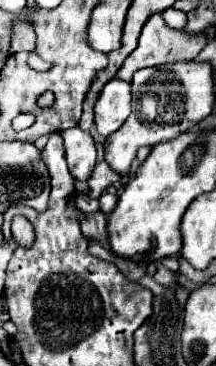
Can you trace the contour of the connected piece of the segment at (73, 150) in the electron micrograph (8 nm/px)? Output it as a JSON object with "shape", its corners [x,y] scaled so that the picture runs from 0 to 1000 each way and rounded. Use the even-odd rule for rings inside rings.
{"shape":[[[366,347],[292,358],[282,369],[301,385],[301,407],[310,407],[301,434],[319,451],[319,473],[356,495],[403,495],[449,445],[449,413],[440,413],[431,374],[403,358],[375,358]]]}

